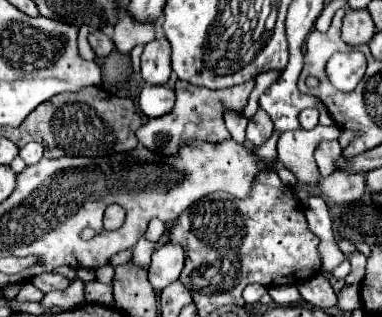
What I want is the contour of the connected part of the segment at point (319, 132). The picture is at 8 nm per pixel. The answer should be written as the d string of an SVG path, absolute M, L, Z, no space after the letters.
M317 125L315 129L309 129L309 131L305 131L305 129L285 131L285 133L281 133L281 137L277 141L279 161L283 165L287 165L287 169L293 171L299 181L315 187L317 179L319 179L317 163L313 159L317 141L337 139L339 135L341 135L341 129L333 127L333 125L329 125L329 127Z

